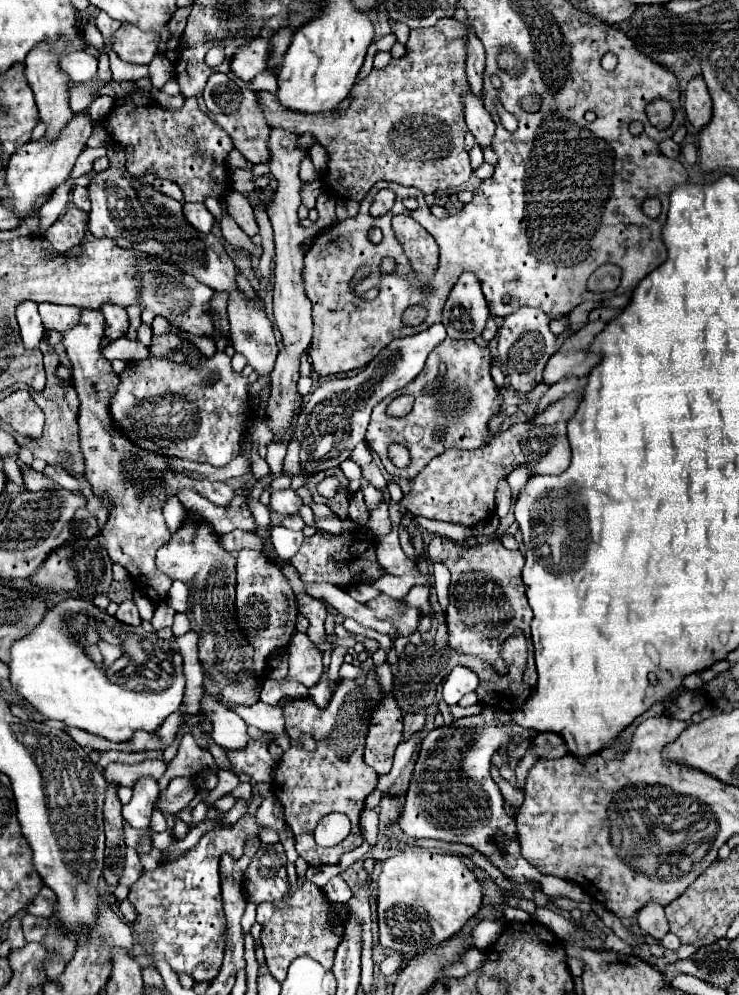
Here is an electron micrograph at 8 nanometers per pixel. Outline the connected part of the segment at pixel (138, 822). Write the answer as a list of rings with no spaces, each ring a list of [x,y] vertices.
[[[141,779],[135,783],[133,787],[133,799],[123,805],[123,817],[129,821],[129,825],[133,829],[137,829],[141,835],[139,835],[139,841],[137,841],[137,853],[139,855],[145,855],[151,851],[153,843],[151,843],[151,811],[153,811],[153,805],[159,797],[159,787],[157,787],[157,781],[153,779]]]

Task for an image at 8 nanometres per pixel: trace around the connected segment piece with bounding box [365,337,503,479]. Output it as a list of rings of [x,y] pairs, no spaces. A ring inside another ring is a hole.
[[[447,337],[439,347],[433,349],[433,355],[429,355],[429,359],[427,359],[425,371],[421,371],[421,375],[417,375],[417,379],[413,379],[413,383],[403,387],[403,391],[397,391],[397,395],[385,397],[373,409],[365,441],[381,457],[383,467],[391,475],[395,475],[399,479],[411,479],[413,475],[417,475],[417,471],[421,471],[421,467],[425,467],[425,463],[429,463],[435,455],[441,455],[443,449],[449,449],[449,447],[473,449],[473,447],[481,447],[481,443],[487,443],[489,441],[487,421],[491,419],[491,415],[495,415],[499,411],[501,401],[503,399],[499,395],[499,387],[491,379],[489,347],[479,347],[473,341],[457,341],[457,339]],[[439,361],[443,361],[447,365],[445,381],[439,389],[435,389],[435,393],[423,395],[421,387],[433,383],[433,379],[437,377],[437,371],[439,371]],[[399,395],[413,395],[415,397],[413,411],[407,413],[405,417],[391,417],[391,415],[387,415],[387,407]],[[435,425],[441,425],[445,429],[443,441],[433,439]],[[387,427],[393,429],[391,435],[387,435]],[[411,429],[415,429],[415,437],[407,437]],[[391,443],[399,443],[409,449],[411,463],[407,467],[399,469],[393,465],[393,461],[389,461],[389,457],[385,455],[385,447],[389,447]]]

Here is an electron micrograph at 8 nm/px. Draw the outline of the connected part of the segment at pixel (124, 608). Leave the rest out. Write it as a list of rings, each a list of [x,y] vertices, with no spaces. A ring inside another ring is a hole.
[[[123,601],[115,613],[115,617],[127,625],[141,625],[141,617],[137,613],[137,607],[133,601]]]

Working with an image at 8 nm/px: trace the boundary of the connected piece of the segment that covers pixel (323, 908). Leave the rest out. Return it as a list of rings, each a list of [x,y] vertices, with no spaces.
[[[305,881],[291,897],[277,901],[275,905],[279,907],[279,911],[261,931],[261,943],[265,949],[269,973],[273,977],[285,977],[291,961],[301,955],[309,955],[325,969],[331,969],[335,949],[343,939],[343,923],[335,917],[325,893],[315,883]]]

